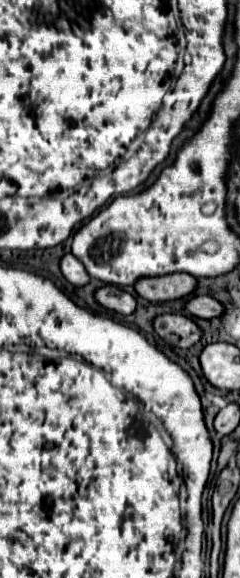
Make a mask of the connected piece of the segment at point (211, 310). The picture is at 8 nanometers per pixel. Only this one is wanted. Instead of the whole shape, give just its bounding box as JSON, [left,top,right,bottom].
[186,295,224,319]

